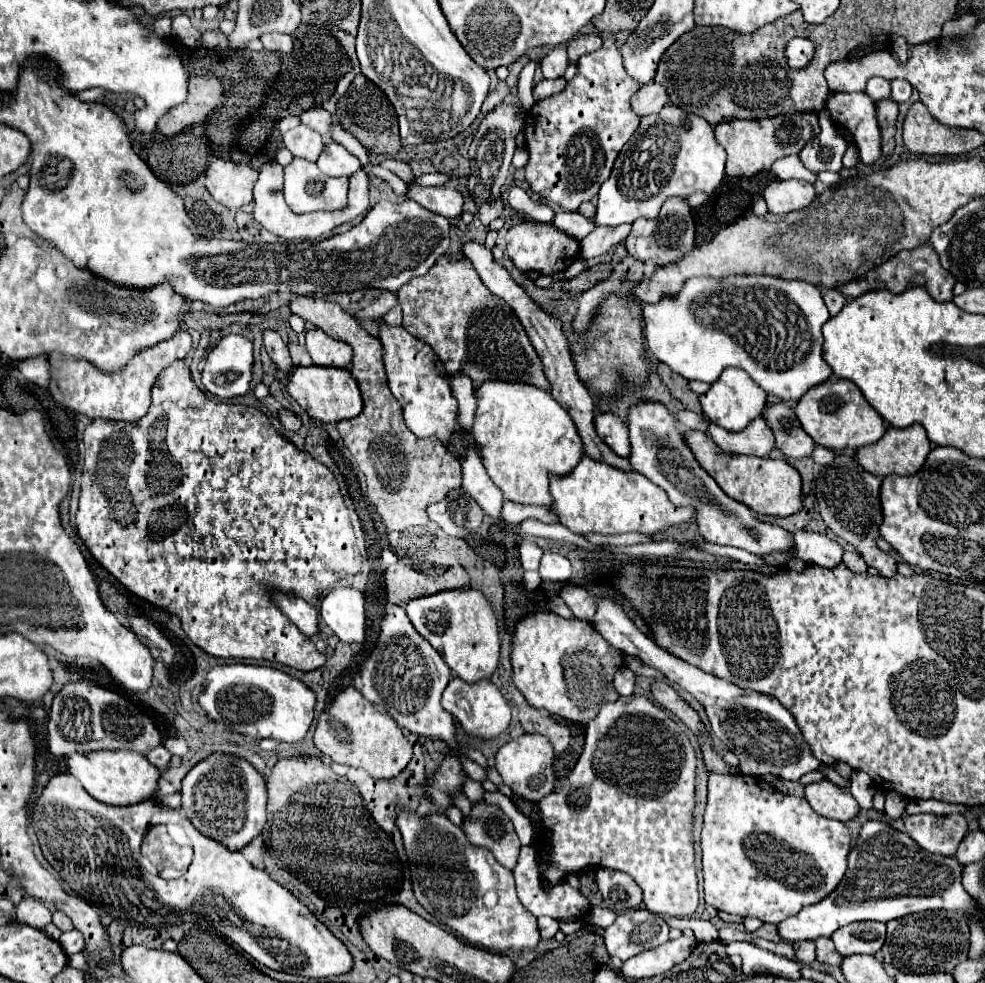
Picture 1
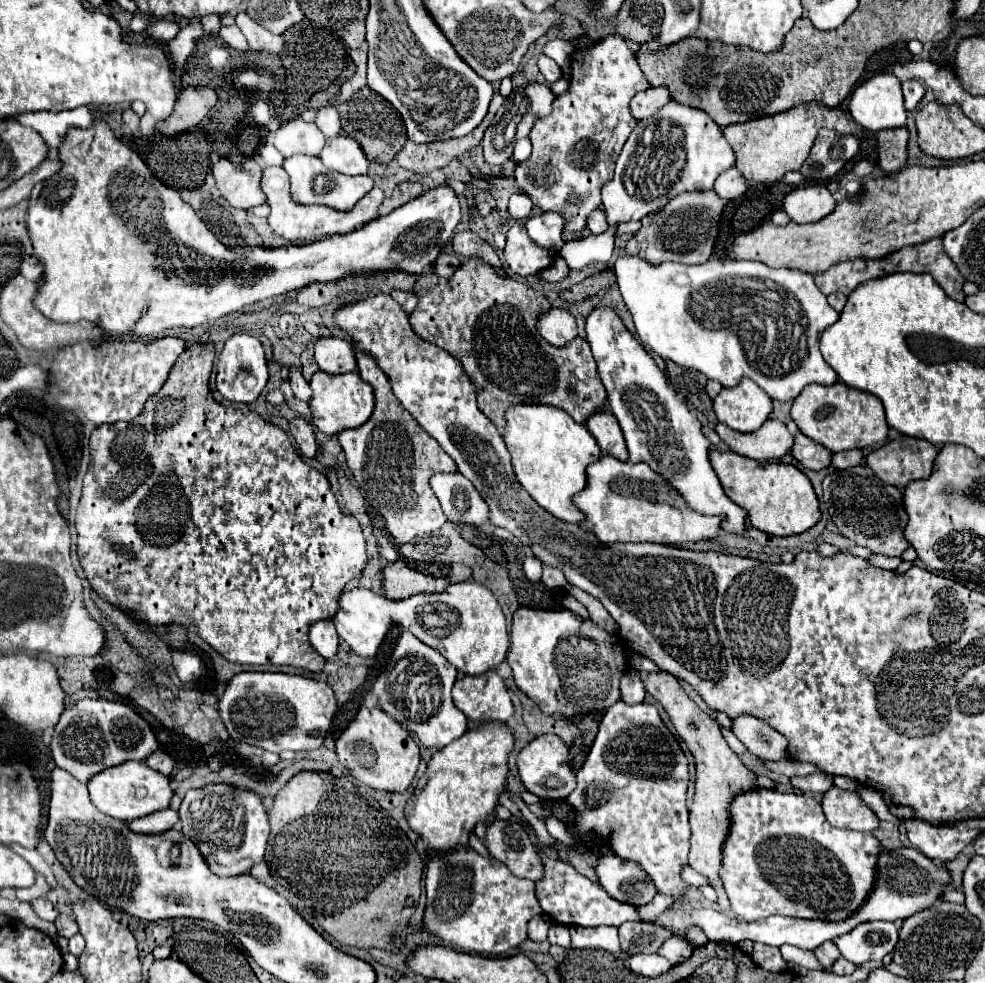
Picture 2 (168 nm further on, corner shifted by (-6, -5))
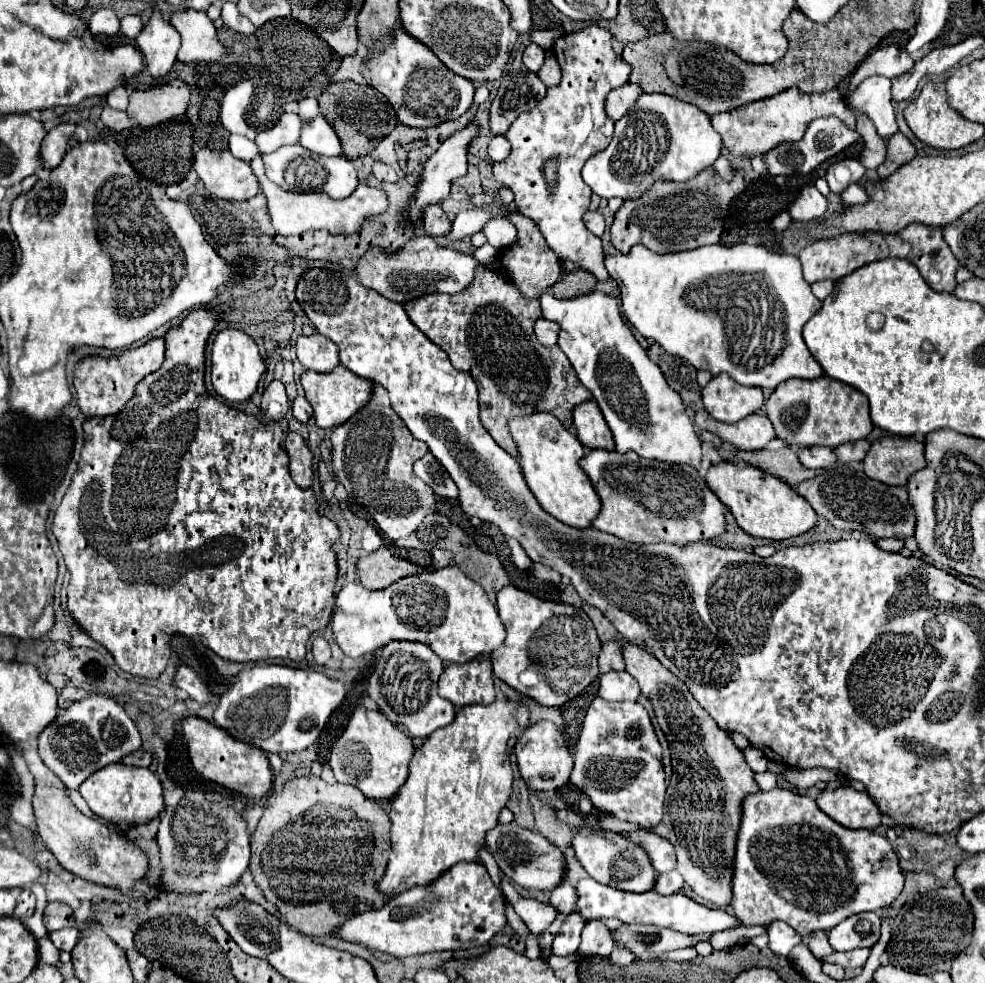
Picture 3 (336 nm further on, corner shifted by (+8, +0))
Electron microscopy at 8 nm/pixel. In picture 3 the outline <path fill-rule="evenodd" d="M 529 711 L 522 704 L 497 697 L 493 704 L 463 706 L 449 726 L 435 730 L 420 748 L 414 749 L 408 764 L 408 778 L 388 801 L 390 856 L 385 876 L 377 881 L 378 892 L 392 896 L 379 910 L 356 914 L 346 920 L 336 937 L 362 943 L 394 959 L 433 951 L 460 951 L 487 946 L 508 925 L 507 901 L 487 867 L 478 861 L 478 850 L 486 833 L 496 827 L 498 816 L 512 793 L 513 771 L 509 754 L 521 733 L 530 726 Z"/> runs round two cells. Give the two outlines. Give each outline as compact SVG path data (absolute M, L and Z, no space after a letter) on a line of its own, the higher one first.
M497 697L493 704L463 706L449 726L435 730L420 748L414 749L408 764L408 778L388 801L390 818L390 856L385 876L377 881L382 895L398 896L412 887L426 887L455 864L478 861L478 850L486 833L496 827L498 816L512 793L513 771L509 754L521 733L530 726L529 711L522 704Z
M480 861L462 862L449 868L426 887L412 887L392 897L392 900L386 902L379 910L350 917L350 920L346 920L344 925L338 928L335 936L351 943L362 943L371 951L381 951L398 960L433 951L468 950L487 946L497 933L502 932L505 925L508 925L506 907L505 895L499 884L492 880L487 867Z

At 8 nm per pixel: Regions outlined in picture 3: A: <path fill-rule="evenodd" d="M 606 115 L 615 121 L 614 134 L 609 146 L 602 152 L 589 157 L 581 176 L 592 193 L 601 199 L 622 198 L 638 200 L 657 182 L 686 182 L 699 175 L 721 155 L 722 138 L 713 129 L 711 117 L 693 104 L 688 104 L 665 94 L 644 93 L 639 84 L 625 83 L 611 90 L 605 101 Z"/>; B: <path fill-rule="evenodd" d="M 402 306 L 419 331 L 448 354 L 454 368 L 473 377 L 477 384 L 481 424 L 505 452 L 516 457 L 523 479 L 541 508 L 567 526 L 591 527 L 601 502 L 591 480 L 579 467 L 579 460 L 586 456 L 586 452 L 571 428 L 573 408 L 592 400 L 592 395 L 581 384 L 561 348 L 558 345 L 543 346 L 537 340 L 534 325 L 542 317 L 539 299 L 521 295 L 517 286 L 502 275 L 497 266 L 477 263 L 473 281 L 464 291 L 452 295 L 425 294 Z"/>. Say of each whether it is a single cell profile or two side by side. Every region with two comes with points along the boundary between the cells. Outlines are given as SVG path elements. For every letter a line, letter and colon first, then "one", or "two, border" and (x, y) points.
A: two, border (644, 93), (630, 108), (615, 121)
B: two, border (570, 429), (548, 411), (514, 415), (507, 422), (507, 428), (516, 447), (516, 457)

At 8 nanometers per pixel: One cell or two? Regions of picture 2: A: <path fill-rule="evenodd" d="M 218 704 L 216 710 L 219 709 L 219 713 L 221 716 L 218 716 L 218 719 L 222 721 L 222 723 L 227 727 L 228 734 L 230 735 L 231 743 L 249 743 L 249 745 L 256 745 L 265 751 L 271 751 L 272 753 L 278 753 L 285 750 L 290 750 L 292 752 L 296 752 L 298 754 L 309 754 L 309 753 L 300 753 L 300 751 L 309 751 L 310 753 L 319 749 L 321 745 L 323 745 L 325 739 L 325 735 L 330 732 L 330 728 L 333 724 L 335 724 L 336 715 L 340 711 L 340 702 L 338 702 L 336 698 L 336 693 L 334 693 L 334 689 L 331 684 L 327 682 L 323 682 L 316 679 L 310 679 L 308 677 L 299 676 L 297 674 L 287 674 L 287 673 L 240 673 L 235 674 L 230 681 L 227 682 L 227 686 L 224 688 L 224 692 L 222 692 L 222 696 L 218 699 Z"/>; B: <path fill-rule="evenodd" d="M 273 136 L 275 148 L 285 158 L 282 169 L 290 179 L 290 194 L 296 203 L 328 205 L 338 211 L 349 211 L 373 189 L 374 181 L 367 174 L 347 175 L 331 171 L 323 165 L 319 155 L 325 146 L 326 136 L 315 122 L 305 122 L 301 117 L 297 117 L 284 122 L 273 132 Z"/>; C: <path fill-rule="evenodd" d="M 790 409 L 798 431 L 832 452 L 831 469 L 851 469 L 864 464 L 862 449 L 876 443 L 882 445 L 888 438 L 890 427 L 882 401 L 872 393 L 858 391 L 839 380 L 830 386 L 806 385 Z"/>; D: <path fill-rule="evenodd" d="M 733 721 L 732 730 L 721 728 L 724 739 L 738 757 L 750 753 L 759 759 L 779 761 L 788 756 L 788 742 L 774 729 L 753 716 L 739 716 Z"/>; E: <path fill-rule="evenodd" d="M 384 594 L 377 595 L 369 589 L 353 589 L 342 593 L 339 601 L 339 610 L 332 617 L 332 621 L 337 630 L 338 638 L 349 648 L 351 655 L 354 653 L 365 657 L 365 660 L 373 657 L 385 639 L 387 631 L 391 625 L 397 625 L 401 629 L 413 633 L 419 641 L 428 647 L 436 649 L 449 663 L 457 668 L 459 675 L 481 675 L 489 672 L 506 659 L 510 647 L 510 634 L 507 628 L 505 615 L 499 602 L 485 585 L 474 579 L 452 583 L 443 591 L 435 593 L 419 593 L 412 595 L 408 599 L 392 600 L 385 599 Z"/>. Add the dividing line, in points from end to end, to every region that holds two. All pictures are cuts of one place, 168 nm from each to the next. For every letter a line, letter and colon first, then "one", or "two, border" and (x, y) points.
A: one
B: two, border (318, 156), (295, 153), (285, 158)
C: two, border (861, 449), (850, 448), (832, 453)
D: two, border (732, 730), (741, 741), (750, 752)
E: one

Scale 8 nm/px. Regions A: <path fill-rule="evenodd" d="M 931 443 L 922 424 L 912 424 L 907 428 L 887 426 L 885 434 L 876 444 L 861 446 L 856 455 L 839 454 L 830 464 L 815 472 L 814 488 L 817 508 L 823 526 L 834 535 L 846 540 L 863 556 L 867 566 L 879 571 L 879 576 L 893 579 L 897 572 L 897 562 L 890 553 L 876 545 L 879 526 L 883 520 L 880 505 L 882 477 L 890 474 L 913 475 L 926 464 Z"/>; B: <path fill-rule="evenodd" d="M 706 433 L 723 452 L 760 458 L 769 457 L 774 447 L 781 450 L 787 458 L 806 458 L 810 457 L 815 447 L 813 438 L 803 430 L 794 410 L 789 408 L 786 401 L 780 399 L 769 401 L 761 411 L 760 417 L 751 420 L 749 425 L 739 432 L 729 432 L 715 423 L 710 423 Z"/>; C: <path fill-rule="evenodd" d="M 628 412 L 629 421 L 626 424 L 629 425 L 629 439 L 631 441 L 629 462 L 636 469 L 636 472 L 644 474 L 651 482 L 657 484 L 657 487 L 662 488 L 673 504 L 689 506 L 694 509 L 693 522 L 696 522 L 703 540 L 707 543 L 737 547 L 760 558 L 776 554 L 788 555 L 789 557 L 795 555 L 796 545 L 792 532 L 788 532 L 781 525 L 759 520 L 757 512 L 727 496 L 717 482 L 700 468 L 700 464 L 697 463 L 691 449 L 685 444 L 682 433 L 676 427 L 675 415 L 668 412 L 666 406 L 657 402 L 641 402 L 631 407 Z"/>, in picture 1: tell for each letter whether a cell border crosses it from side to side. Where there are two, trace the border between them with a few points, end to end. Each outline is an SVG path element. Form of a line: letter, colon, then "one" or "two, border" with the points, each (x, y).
A: two, border (856, 455), (855, 458), (862, 467), (881, 477)
B: two, border (760, 417), (772, 431), (775, 446)
C: one

